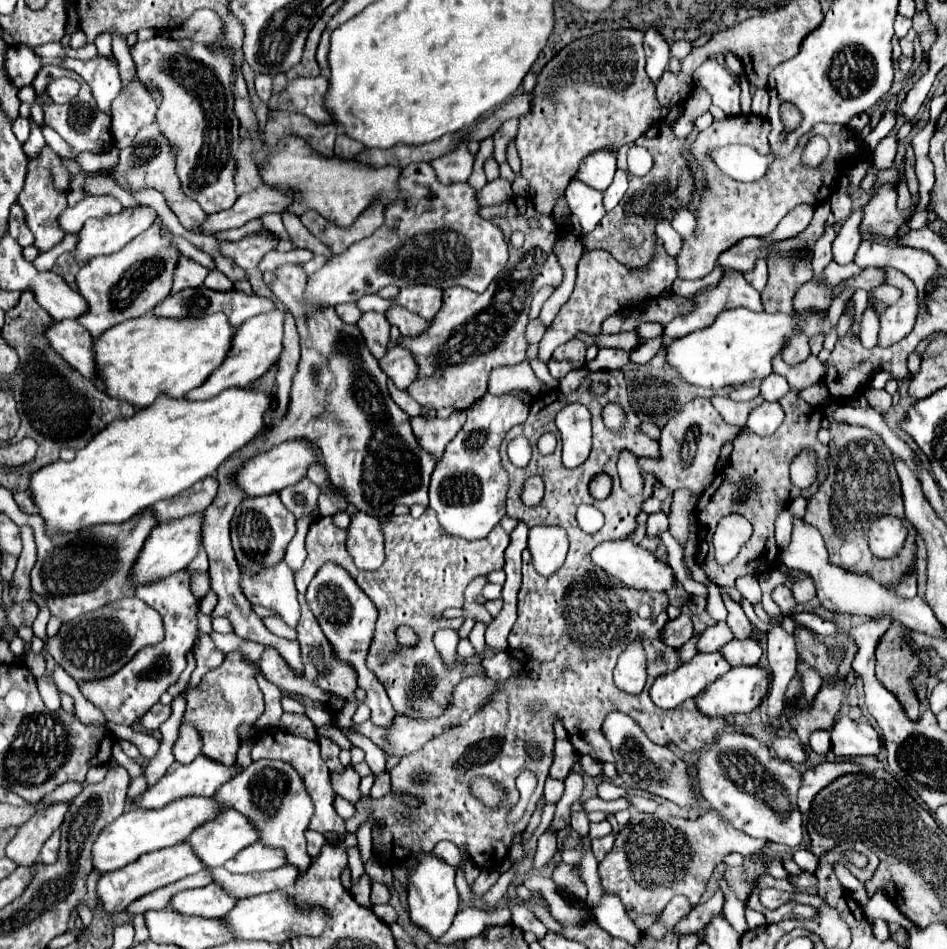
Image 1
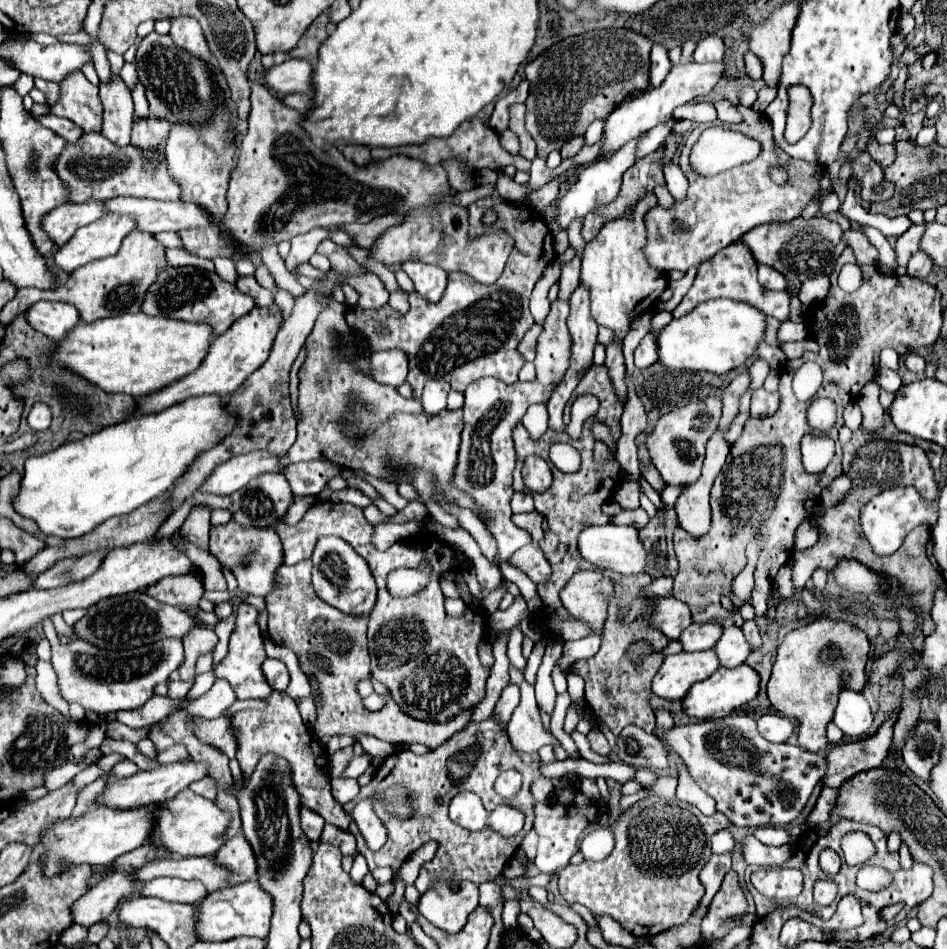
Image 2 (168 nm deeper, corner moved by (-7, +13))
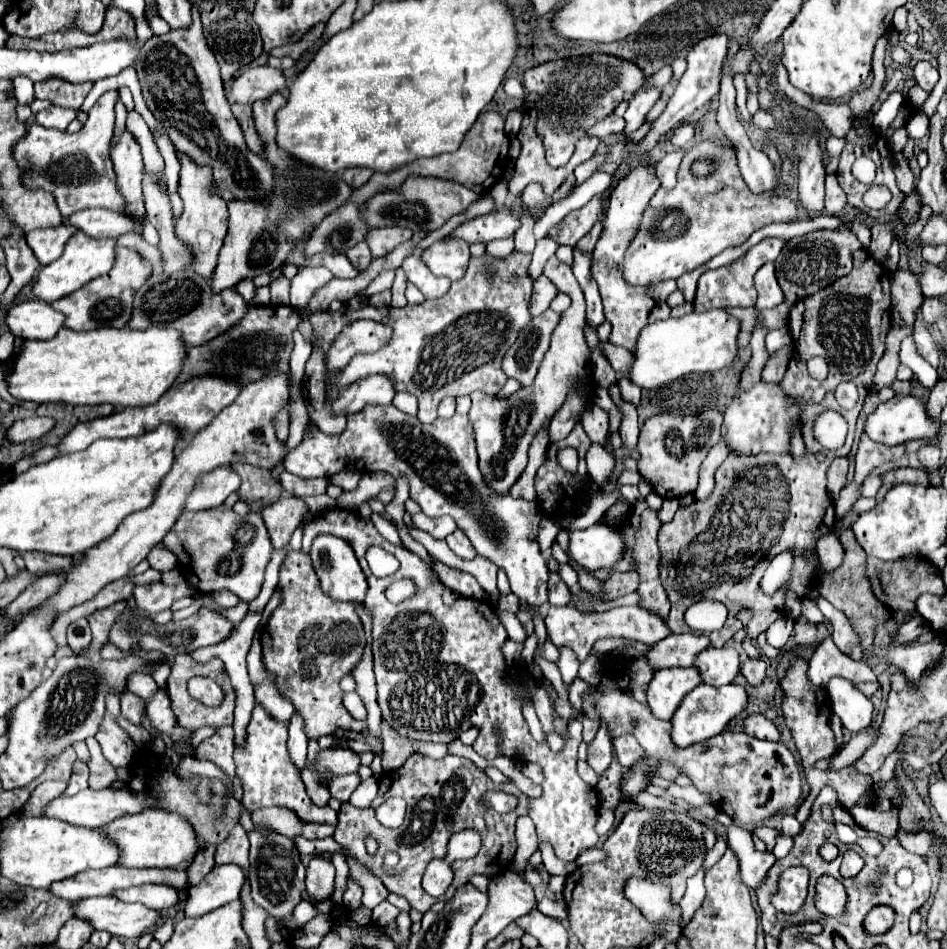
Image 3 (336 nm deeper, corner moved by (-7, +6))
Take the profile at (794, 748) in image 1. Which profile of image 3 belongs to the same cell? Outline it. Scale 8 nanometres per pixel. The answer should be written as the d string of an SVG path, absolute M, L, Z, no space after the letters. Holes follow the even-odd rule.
M748 714L744 718L744 724L742 724L742 730L754 738L760 738L760 740L772 740L772 742L778 742L780 740L780 732L778 728L774 726L772 720L764 718L764 714Z

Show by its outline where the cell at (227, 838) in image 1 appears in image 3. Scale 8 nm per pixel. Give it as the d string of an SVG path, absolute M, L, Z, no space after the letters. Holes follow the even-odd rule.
M148 808L138 814L124 814L98 830L118 846L120 858L116 864L126 868L174 868L180 862L194 858L198 850L192 824L178 814L158 808Z

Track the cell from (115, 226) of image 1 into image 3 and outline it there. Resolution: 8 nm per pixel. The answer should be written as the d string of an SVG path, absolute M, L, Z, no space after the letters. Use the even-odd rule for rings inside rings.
M74 234L66 246L64 246L64 252L58 260L54 260L52 264L40 268L38 272L38 278L32 286L32 294L46 302L46 304L52 304L54 300L60 300L72 292L76 292L78 288L82 288L84 284L88 284L90 280L106 274L110 268L112 268L112 262L114 262L114 246L116 246L116 240L114 238L86 238L86 234Z

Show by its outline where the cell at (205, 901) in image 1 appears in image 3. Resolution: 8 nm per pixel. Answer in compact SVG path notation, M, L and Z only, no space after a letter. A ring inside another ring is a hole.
M144 884L144 886L130 886L124 890L116 890L114 898L122 902L140 902L154 910L170 910L178 902L178 894L172 886L166 884Z

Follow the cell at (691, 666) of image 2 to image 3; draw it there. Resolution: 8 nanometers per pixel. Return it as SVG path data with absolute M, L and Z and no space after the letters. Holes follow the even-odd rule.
M664 668L654 672L646 686L648 706L660 720L670 720L682 698L700 684L696 668Z

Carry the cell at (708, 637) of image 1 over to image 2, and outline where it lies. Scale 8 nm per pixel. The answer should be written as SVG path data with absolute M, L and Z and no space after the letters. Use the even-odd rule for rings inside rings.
M692 623L682 635L680 641L684 651L704 651L718 643L724 627L720 623Z

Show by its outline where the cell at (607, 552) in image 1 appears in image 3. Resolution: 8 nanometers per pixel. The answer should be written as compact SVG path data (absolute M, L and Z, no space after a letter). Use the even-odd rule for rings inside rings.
M592 524L586 530L570 532L568 556L588 570L610 568L622 558L624 544L620 534L608 524Z

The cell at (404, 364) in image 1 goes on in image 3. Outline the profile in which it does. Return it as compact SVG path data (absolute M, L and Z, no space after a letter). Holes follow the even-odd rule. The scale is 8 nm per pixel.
M374 374L372 378L362 378L360 382L354 382L348 390L344 390L344 394L340 394L332 402L332 414L350 416L372 404L384 406L392 402L394 394L396 392L392 390L392 382Z

